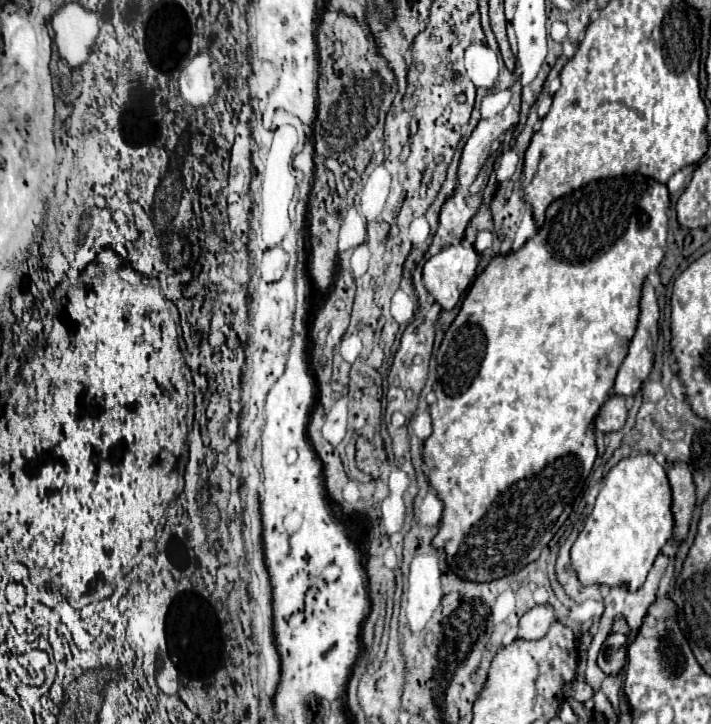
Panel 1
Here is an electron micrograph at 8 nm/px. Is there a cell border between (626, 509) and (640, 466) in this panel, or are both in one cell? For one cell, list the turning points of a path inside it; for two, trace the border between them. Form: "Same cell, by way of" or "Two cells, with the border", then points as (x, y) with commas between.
Same cell, by way of (631, 474)

